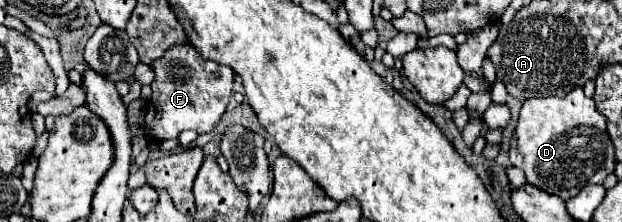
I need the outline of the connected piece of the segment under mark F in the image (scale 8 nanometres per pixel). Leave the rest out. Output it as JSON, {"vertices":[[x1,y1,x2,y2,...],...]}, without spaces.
{"vertices":[[180,44,180,48,170,48,156,64,152,64,156,74,152,86,150,104,146,104,144,128,150,140,162,142,178,138,184,130,196,130,198,134,210,132,222,118,228,100,232,96,234,72,230,66,222,66,212,60,204,60,194,46]]}

